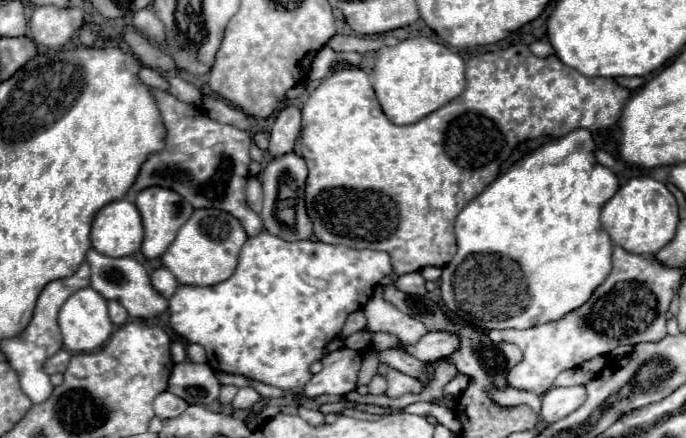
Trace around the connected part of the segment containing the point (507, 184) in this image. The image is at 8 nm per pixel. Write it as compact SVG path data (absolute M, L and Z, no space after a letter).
M573 130L567 136L561 136L553 142L541 144L539 148L535 148L529 156L517 160L505 174L501 174L497 180L493 180L481 194L477 194L457 216L455 222L455 234L457 234L457 254L453 256L453 260L443 268L443 276L441 276L441 296L443 302L447 304L447 308L463 322L479 326L483 330L493 330L493 328L531 328L537 324L545 324L545 322L553 322L563 318L567 312L583 306L593 290L603 284L603 280L609 276L611 272L611 238L607 236L607 232L603 230L601 222L599 222L599 214L601 208L605 206L605 202L617 192L619 188L619 180L617 176L601 166L595 156L595 142L589 130Z

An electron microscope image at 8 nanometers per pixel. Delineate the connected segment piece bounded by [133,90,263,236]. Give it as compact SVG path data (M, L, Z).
M153 90L157 98L163 124L167 128L165 148L163 152L151 154L149 160L141 166L137 182L133 186L135 192L149 188L149 186L163 186L171 188L181 194L193 208L219 208L231 212L243 224L247 236L257 236L263 230L261 216L247 208L245 200L245 186L249 176L251 156L247 152L249 134L227 124L219 124L211 120L199 108L177 100L169 92Z

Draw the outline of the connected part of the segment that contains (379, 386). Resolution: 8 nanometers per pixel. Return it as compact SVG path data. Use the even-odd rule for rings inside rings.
M375 374L373 380L369 382L369 394L385 394L387 390L387 380L381 374Z

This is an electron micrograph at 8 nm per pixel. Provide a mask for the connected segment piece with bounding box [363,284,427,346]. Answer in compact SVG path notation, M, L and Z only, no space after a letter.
M381 284L375 288L371 300L363 306L363 312L367 318L367 328L371 332L395 334L403 346L413 344L421 336L427 334L427 328L419 320L403 314L401 310L397 310L391 302L387 302L383 298L383 286Z

